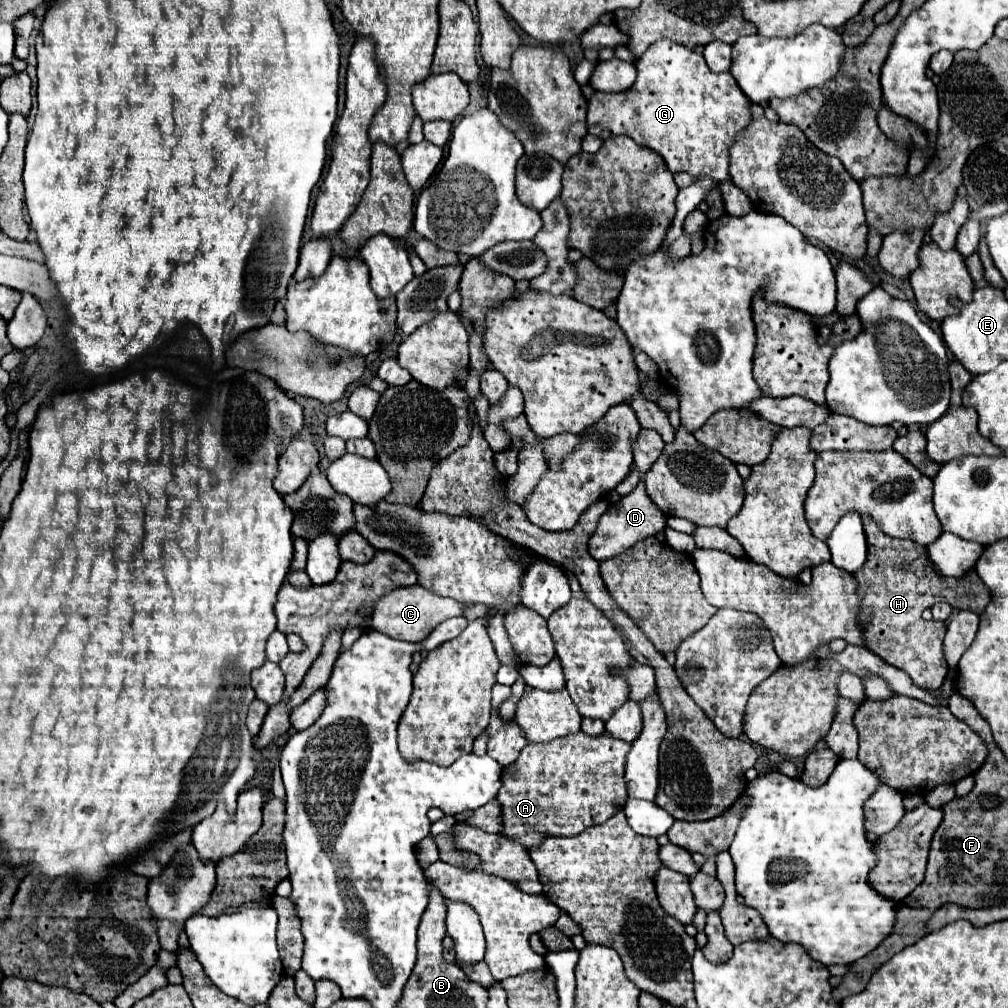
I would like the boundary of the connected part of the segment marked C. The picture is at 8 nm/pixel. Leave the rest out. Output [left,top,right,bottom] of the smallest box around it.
[371,584,461,642]

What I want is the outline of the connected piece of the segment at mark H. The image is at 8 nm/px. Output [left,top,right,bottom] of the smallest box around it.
[855,518,989,692]

